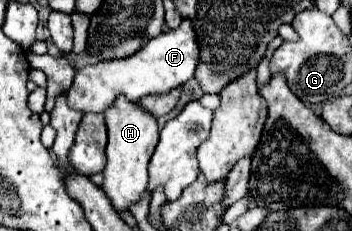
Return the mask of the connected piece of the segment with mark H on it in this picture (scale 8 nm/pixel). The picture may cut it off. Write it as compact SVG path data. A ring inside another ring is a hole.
M117 97L115 103L105 111L105 125L107 125L107 165L103 169L103 191L109 197L113 209L117 213L125 213L135 205L147 191L149 183L149 159L159 141L159 129L155 117L145 113L137 103L127 101L125 97Z

